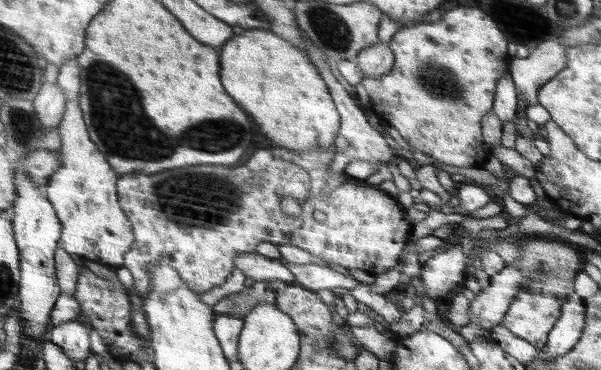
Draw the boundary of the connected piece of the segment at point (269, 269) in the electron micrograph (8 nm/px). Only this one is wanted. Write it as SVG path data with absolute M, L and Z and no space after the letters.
M241 253L234 256L235 266L247 277L254 281L283 280L285 283L294 282L292 272L282 263L282 259L267 258L258 253Z

